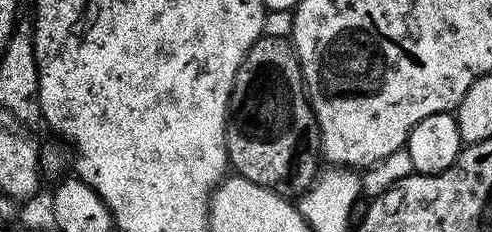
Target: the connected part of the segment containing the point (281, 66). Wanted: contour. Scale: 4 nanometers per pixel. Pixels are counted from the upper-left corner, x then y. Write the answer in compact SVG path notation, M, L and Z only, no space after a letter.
M262 36L247 52L243 64L239 64L239 72L233 81L233 91L229 94L227 122L225 150L229 154L229 166L237 169L234 171L240 177L251 180L251 184L274 190L282 196L301 196L312 186L319 174L318 155L312 154L312 150L316 151L319 146L317 117L313 115L309 95L305 93L301 66L288 37Z

